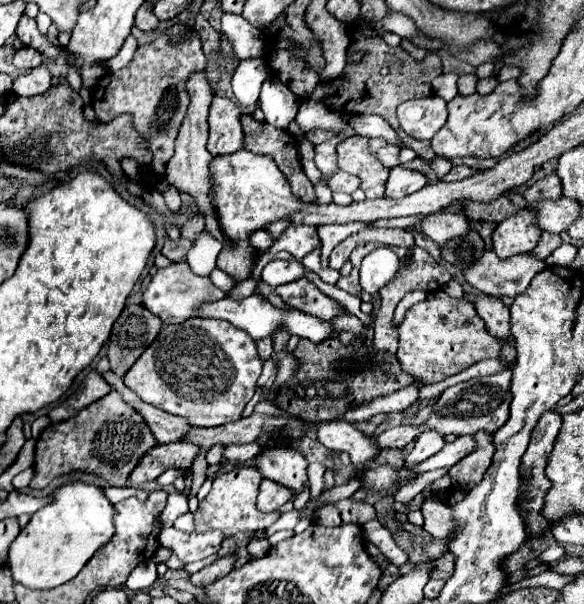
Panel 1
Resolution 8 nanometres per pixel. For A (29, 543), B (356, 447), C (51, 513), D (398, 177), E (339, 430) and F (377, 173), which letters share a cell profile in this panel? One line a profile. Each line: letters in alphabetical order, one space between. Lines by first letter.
A C
B E
D
F

